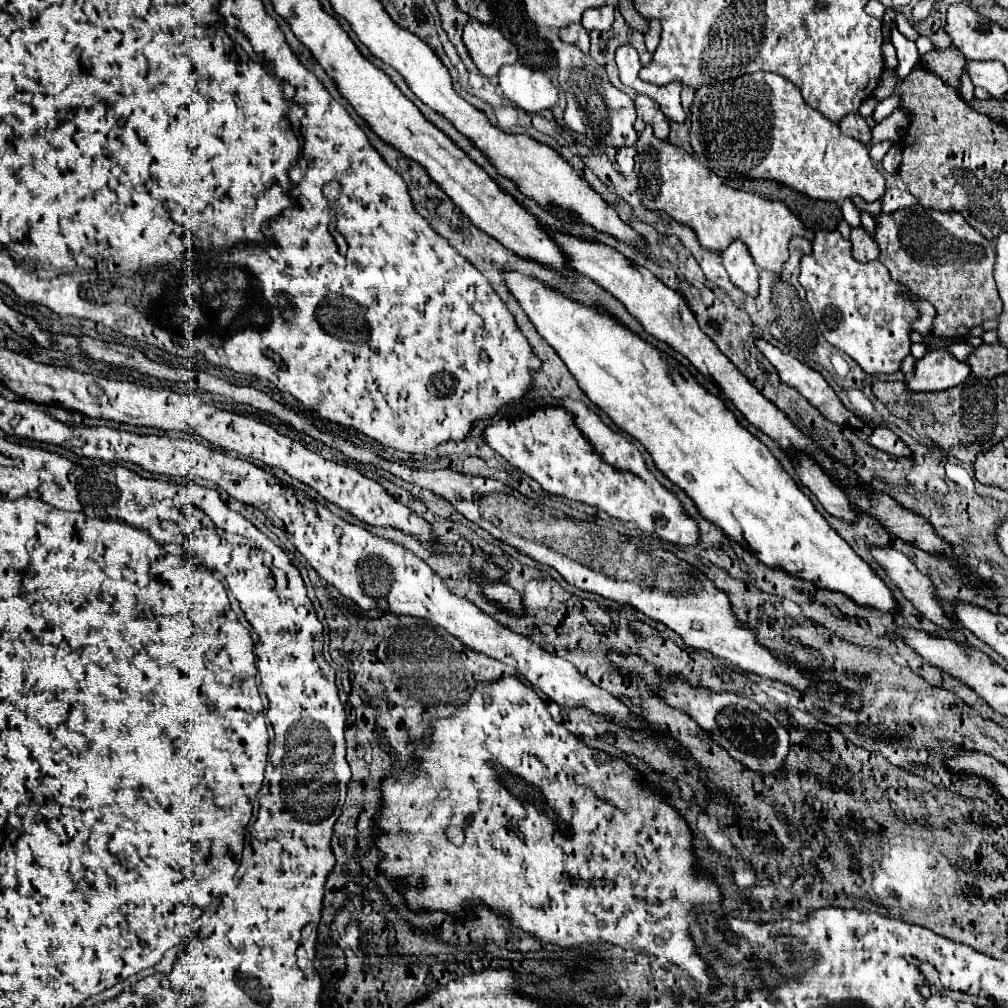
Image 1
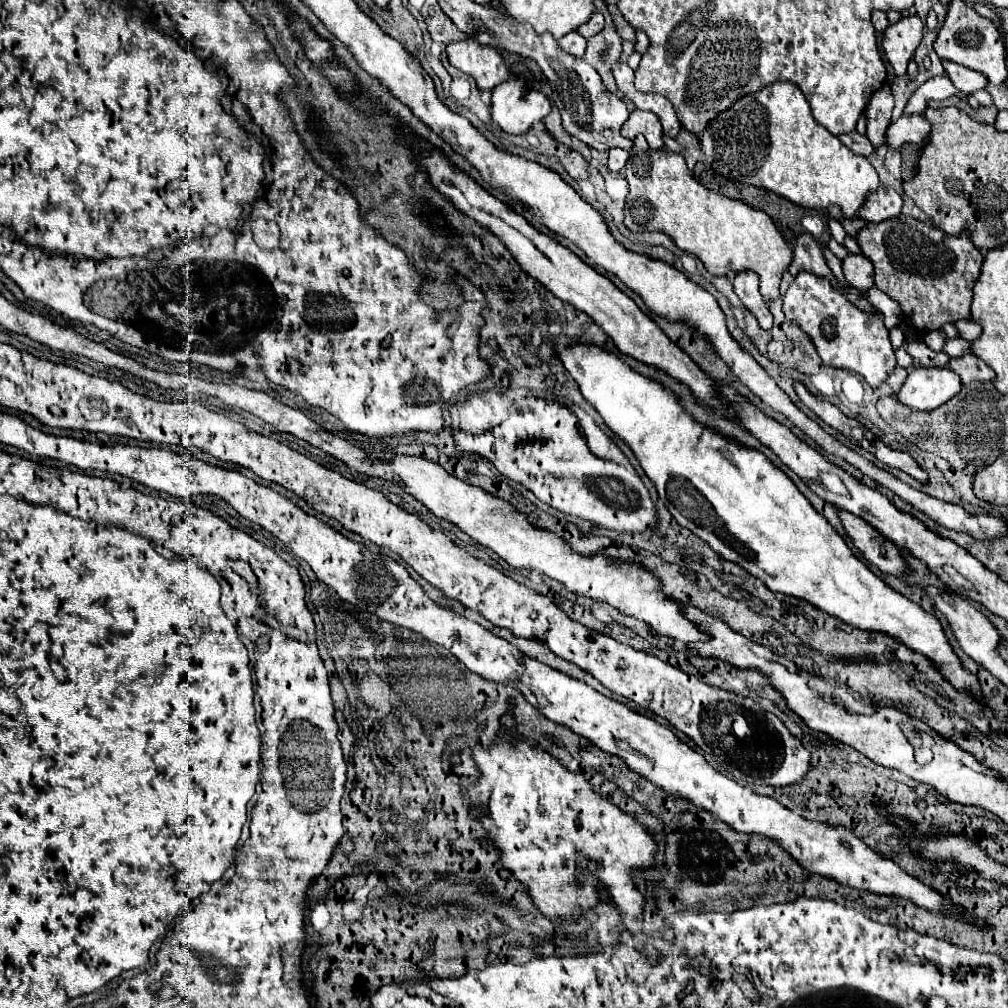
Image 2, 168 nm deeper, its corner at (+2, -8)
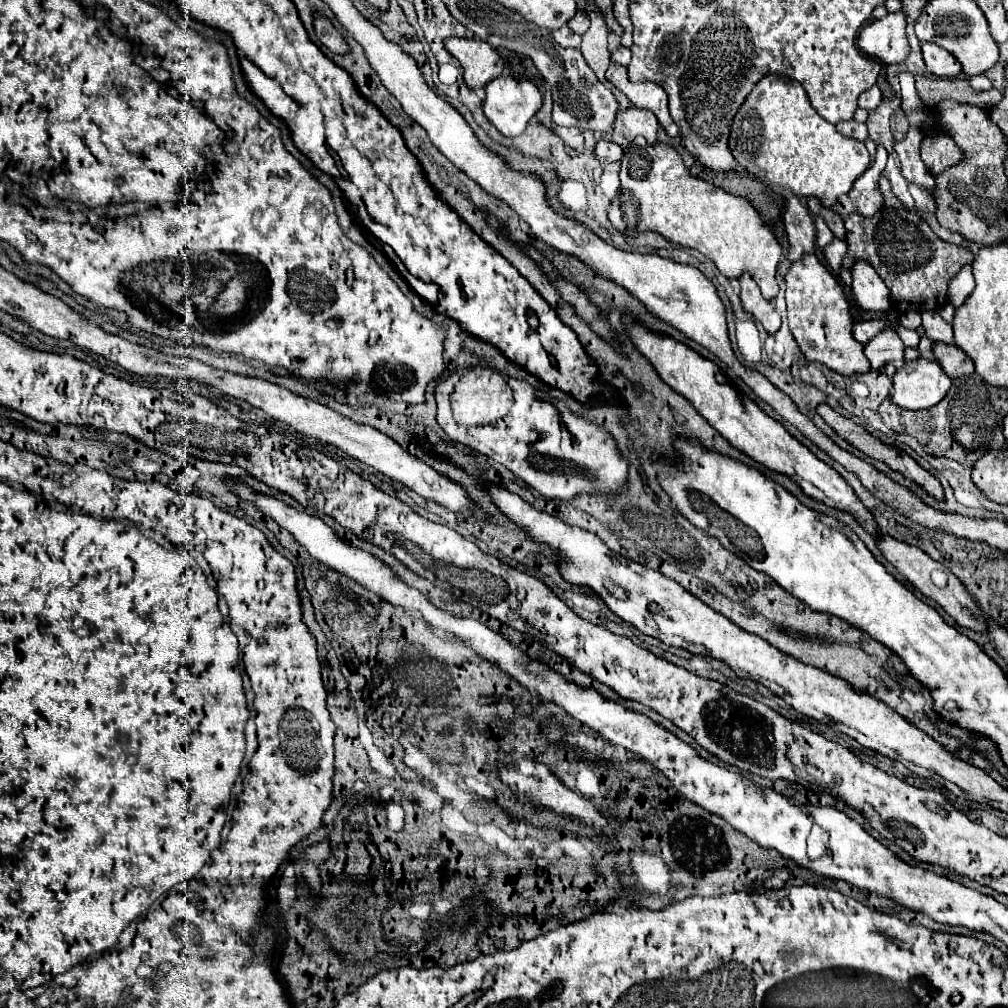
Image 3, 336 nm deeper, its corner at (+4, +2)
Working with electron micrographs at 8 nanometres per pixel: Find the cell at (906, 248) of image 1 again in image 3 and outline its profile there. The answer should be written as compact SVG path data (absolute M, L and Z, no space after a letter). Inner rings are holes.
M884 207L876 213L876 217L860 217L860 215L848 215L846 217L846 241L848 241L848 259L868 259L872 263L872 267L876 269L876 273L882 277L882 281L886 283L886 287L890 289L892 295L892 303L898 311L906 313L906 311L940 311L946 301L948 301L948 287L950 281L960 273L960 269L964 265L972 265L974 255L968 247L962 245L954 245L948 243L944 239L940 239L928 225L926 219L920 217L914 211L904 211L904 209L890 209Z

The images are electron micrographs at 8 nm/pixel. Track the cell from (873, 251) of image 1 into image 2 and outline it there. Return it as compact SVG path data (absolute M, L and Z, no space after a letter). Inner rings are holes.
M848 253L846 259L842 261L842 271L844 271L846 281L854 289L858 289L860 293L866 293L868 289L874 287L872 263L864 255L852 255L852 253Z

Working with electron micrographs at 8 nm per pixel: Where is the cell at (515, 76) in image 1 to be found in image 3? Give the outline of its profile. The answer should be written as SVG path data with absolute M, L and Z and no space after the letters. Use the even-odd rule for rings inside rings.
M496 77L486 85L484 115L506 137L520 135L542 105L542 93L532 81Z

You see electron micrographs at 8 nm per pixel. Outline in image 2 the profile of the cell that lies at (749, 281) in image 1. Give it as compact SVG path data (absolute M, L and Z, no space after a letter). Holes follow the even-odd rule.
M742 271L734 277L734 293L740 297L740 301L744 303L744 307L758 319L762 329L772 329L774 317L768 309L768 303L762 299L760 291L758 291L758 275L754 275L752 271Z

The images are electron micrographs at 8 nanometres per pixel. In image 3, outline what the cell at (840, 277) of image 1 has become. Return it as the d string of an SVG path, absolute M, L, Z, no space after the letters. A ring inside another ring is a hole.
M804 255L798 263L792 263L786 273L786 305L788 305L788 325L802 353L810 361L818 361L828 369L854 375L868 373L870 361L864 355L864 345L854 339L852 327L852 307L844 295L838 279L818 261L816 255Z

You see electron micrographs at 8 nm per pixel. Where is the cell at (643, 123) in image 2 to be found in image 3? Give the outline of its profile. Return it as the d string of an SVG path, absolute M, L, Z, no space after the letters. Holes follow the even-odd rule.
M628 107L624 111L618 111L616 115L612 141L624 147L636 135L642 135L652 145L656 141L656 131L658 131L658 121L654 113L646 109L638 109L638 107Z

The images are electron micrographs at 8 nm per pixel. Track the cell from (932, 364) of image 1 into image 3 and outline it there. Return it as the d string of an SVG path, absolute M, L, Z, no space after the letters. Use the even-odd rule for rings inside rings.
M924 357L906 361L894 375L892 401L904 409L930 409L948 393L952 379L940 369L938 361Z

